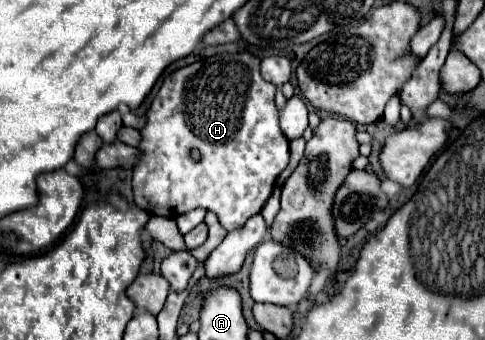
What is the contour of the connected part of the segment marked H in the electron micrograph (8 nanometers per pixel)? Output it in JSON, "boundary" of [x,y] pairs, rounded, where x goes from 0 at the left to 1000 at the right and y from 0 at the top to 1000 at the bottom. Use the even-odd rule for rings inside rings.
{"boundary":[[[515,156],[441,162],[351,215],[301,332],[305,356],[293,379],[293,421],[285,426],[297,462],[276,491],[272,526],[280,603],[309,632],[351,644],[416,609],[441,621],[466,679],[499,668],[520,632],[536,626],[598,468],[598,426],[573,368],[577,332],[565,309],[565,279],[569,250],[536,226],[536,174]],[[400,432],[416,450],[412,479],[392,468],[392,438]]]}

